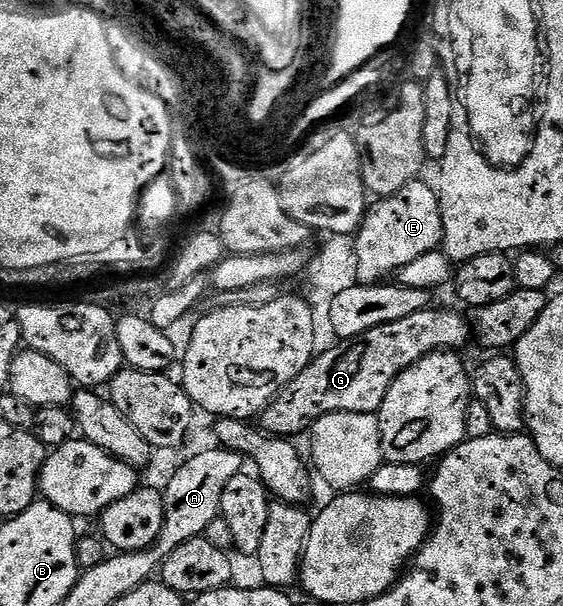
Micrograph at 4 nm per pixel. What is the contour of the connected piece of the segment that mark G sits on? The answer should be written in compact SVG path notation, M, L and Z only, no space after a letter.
M428 307L405 319L373 327L360 337L340 340L339 345L320 352L263 410L264 434L295 439L298 433L306 434L317 419L330 413L378 414L389 387L417 359L440 351L459 351L466 341L472 340L468 318L451 309Z

